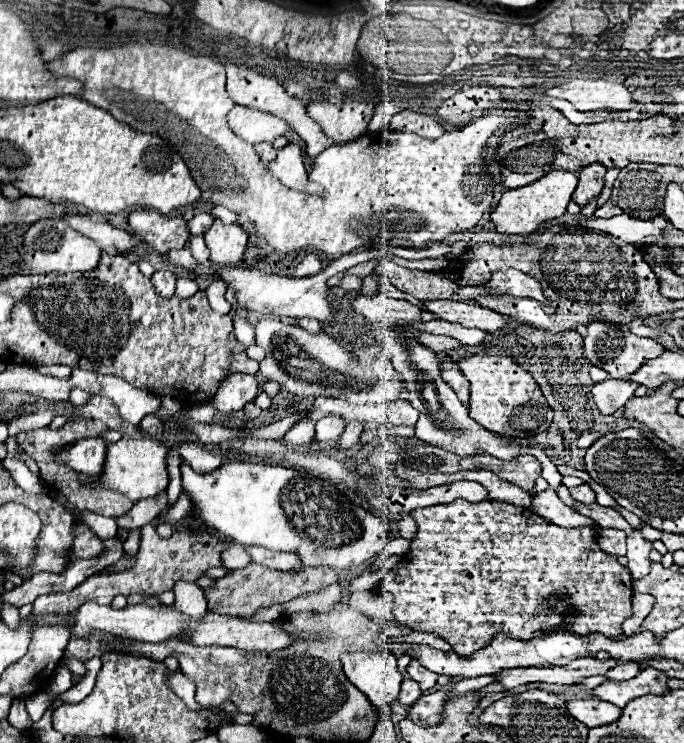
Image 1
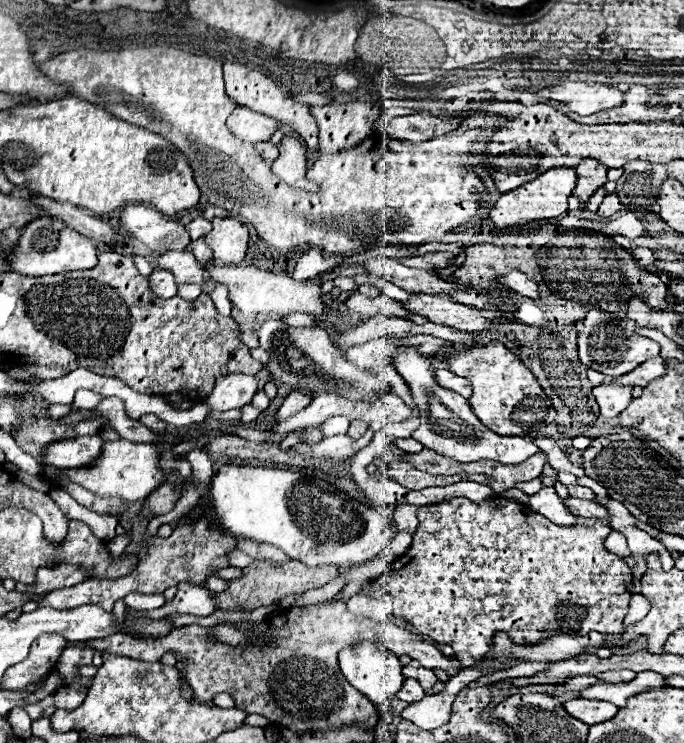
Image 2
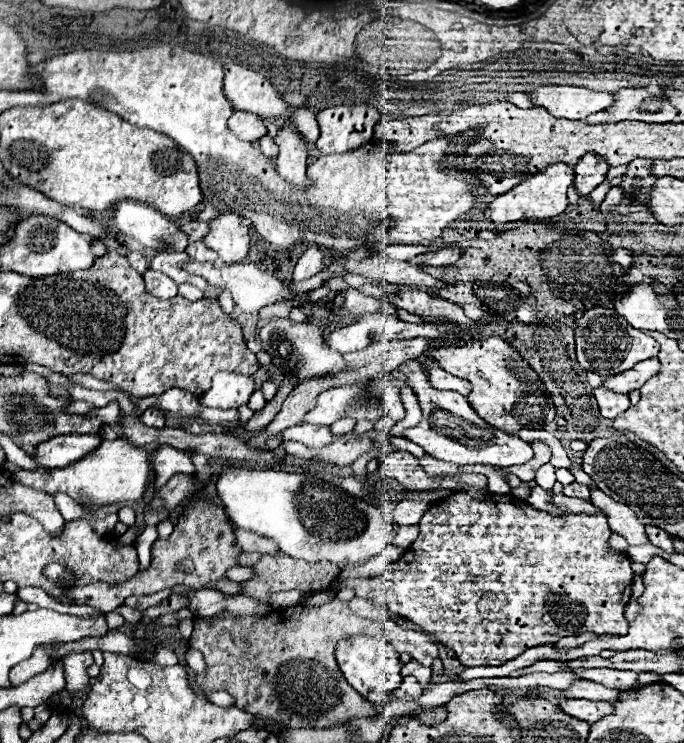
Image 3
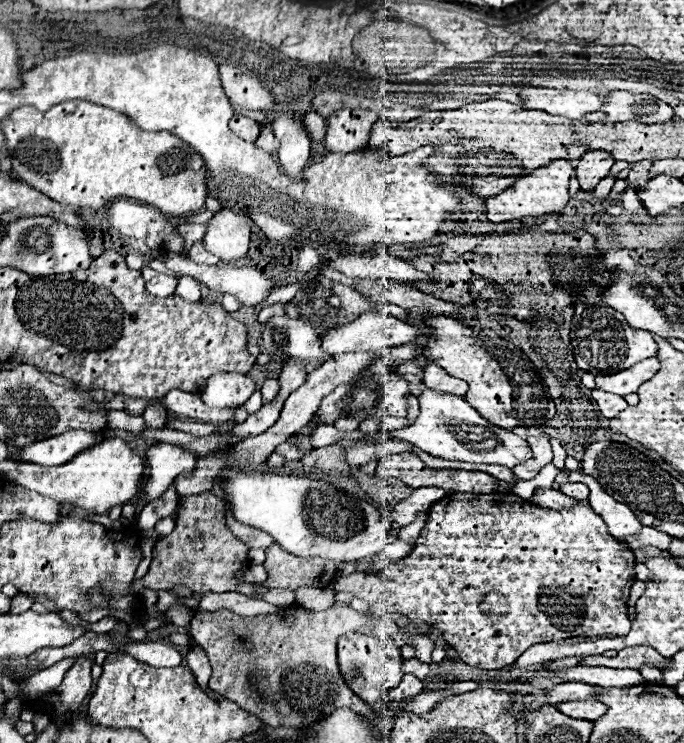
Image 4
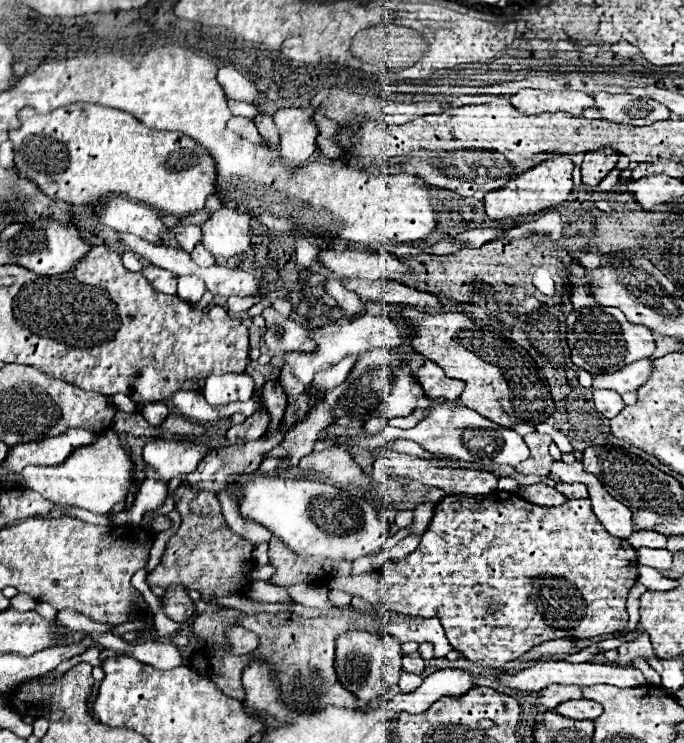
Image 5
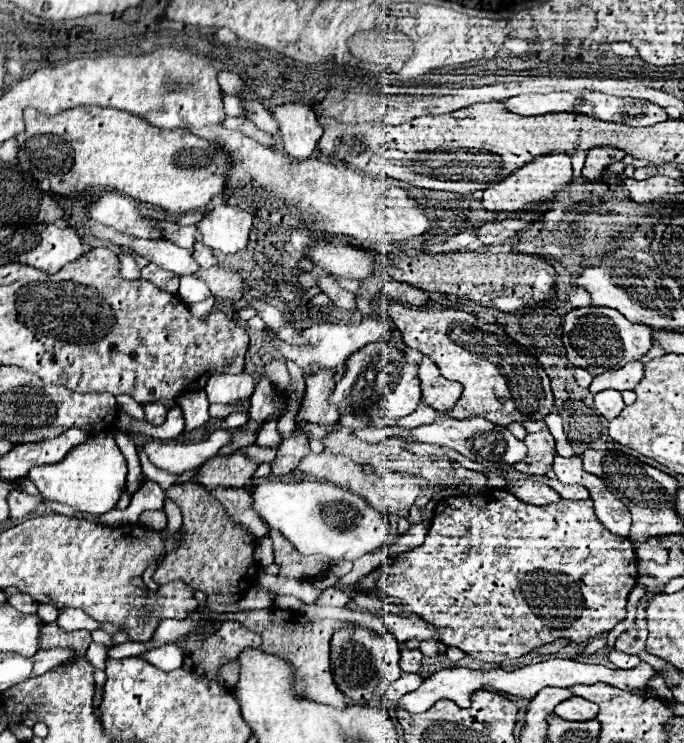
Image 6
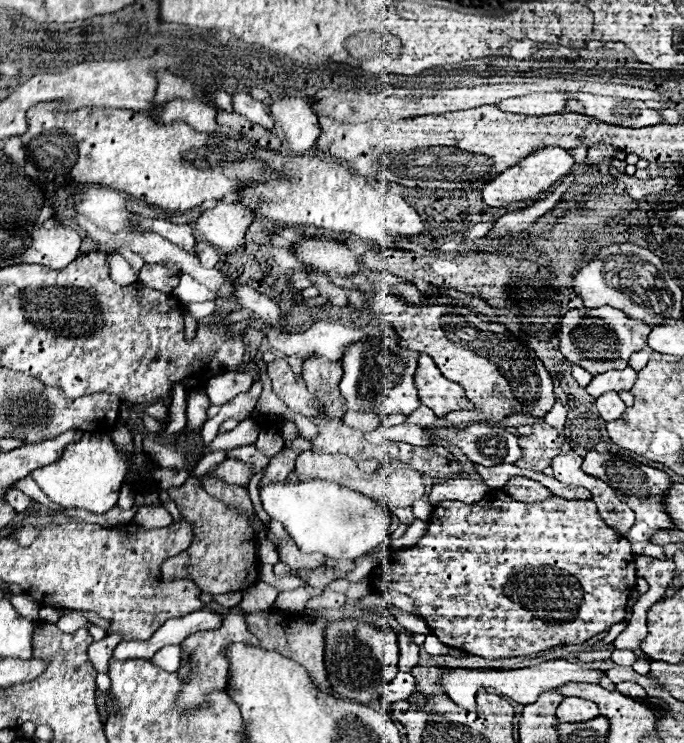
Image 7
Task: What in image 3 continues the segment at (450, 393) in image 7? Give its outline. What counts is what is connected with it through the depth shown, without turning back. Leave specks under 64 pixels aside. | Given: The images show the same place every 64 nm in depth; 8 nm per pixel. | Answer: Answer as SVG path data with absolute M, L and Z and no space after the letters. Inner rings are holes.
M434 366L434 368L428 368L428 378L430 378L430 384L438 390L454 390L462 396L468 396L470 394L470 382L468 380L462 380L462 378L456 378L452 374L448 374L446 370Z

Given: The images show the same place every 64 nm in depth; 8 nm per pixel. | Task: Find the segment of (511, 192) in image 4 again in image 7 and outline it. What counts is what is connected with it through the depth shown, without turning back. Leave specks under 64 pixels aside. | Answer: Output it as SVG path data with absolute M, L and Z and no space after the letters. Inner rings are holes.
M554 146L538 148L538 152L532 152L530 156L522 158L518 164L514 164L514 168L506 168L506 172L502 172L500 176L494 176L494 180L486 182L482 188L482 200L490 208L506 208L512 202L534 200L538 194L546 192L552 184L556 184L566 174L570 174L572 166L574 166L574 158L568 150L554 148Z

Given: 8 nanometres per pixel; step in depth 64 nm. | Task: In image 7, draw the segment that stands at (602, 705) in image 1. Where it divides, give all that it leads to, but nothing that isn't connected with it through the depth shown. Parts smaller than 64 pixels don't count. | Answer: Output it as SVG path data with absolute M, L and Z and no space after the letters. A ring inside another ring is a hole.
M564 698L556 710L556 716L560 722L576 724L576 722L592 720L592 718L600 716L600 712L598 712L598 706L594 702L588 702L582 698Z

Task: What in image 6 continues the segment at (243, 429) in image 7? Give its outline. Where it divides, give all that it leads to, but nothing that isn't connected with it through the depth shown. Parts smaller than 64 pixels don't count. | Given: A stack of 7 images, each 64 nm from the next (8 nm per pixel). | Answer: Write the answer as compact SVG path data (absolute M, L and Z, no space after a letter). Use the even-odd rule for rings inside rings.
M216 430L210 434L208 440L196 444L176 444L166 440L154 440L144 444L144 452L148 454L150 462L166 472L182 474L194 470L196 466L204 464L208 458L216 456L216 452L230 444L232 430Z

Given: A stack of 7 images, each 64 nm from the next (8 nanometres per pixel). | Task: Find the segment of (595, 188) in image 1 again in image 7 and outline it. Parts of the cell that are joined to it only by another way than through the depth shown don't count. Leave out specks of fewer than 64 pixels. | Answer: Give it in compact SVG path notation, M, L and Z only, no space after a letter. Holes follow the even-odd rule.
M594 144L588 148L588 158L586 158L586 164L588 166L598 166L600 162L604 160L612 160L612 158L618 158L618 160L624 160L626 154L618 148L614 148L612 144Z

